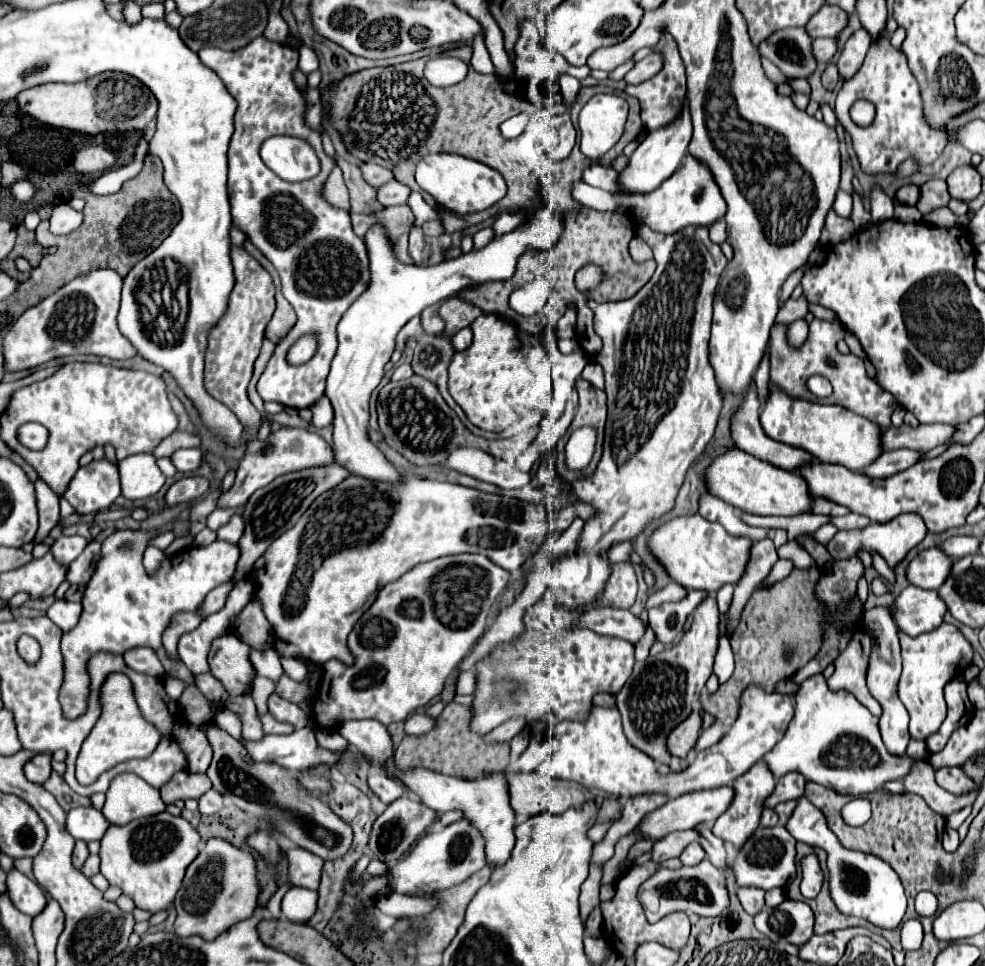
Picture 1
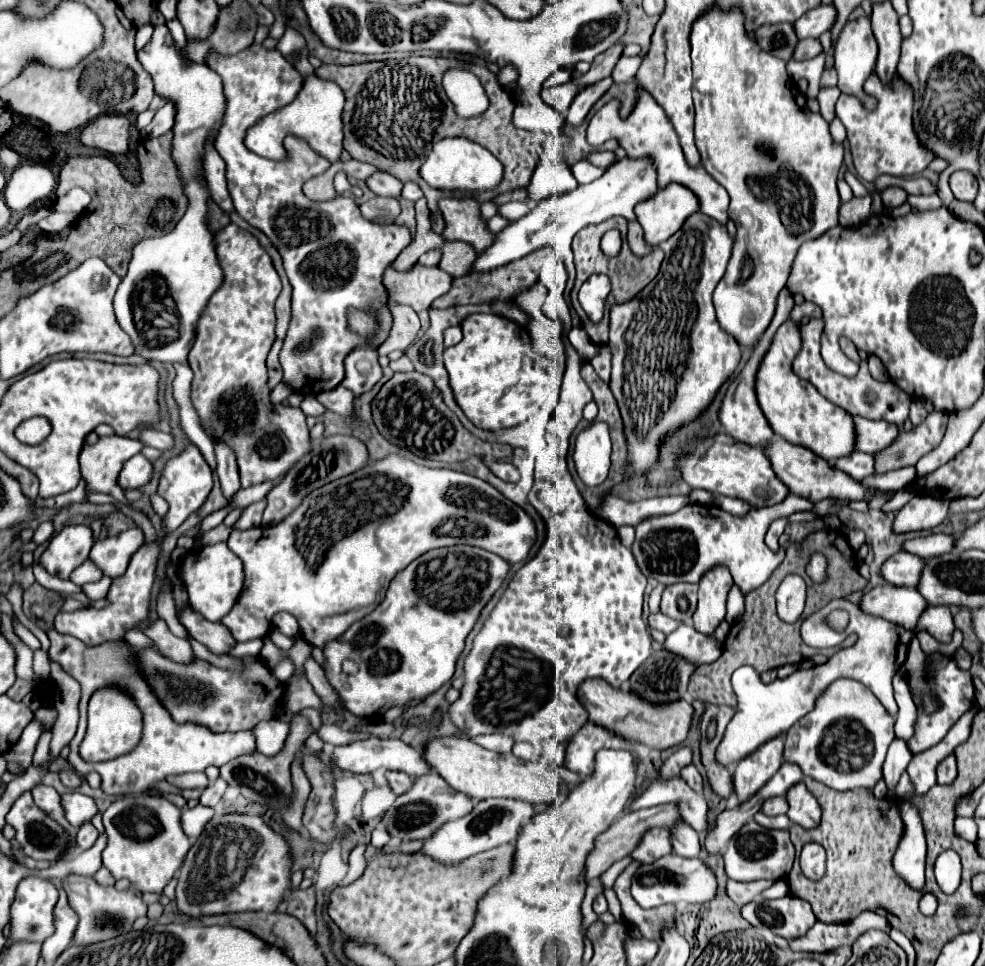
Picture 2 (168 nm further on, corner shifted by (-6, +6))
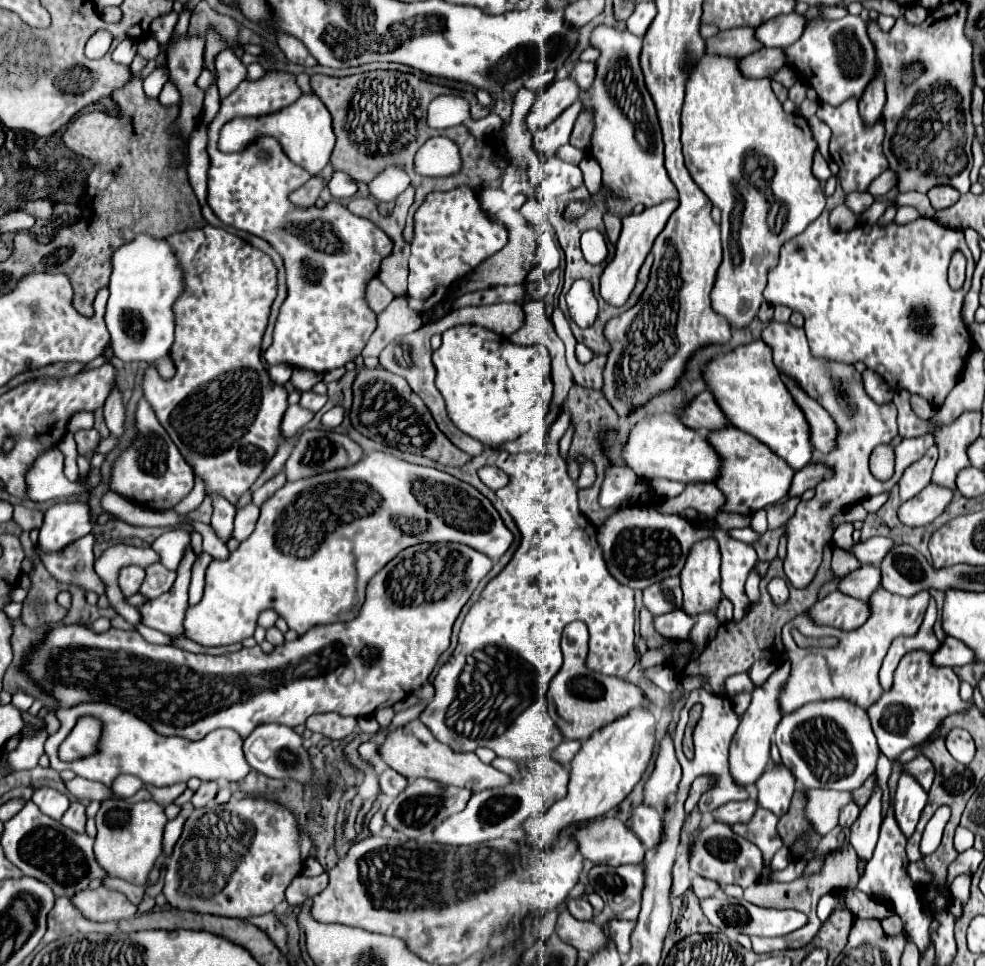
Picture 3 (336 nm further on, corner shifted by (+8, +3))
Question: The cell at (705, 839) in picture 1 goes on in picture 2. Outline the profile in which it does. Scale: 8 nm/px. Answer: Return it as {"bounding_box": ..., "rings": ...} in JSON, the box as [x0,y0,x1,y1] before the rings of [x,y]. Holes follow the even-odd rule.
{"bounding_box":[626,778,708,832],"rings":[[[674,778],[668,782],[654,782],[638,800],[634,800],[626,812],[634,812],[640,808],[658,806],[664,802],[676,802],[680,814],[686,824],[690,824],[696,832],[708,830],[708,806],[702,794],[696,794],[682,778]]]}

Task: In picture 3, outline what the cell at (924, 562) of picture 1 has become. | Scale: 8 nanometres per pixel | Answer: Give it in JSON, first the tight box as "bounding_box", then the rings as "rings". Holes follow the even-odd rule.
{"bounding_box":[838,565,880,601],"rings":[[[864,565],[838,581],[838,591],[862,601],[866,601],[878,587],[880,587],[880,571],[872,565]]]}

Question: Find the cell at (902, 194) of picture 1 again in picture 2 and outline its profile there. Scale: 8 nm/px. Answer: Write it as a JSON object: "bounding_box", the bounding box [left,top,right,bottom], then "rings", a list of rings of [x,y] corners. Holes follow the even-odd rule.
{"bounding_box":[882,186,908,208],"rings":[[[888,186],[886,190],[882,190],[882,202],[886,208],[894,208],[894,206],[900,206],[904,204],[908,198],[906,190],[898,188],[898,186]]]}

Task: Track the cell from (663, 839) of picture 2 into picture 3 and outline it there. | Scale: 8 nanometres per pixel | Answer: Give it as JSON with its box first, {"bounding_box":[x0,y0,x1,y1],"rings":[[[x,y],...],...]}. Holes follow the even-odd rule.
{"bounding_box":[572,817,646,867],"rings":[[[614,817],[594,819],[578,827],[572,839],[578,841],[582,857],[594,865],[618,867],[624,863],[642,863],[646,853],[640,839]]]}

